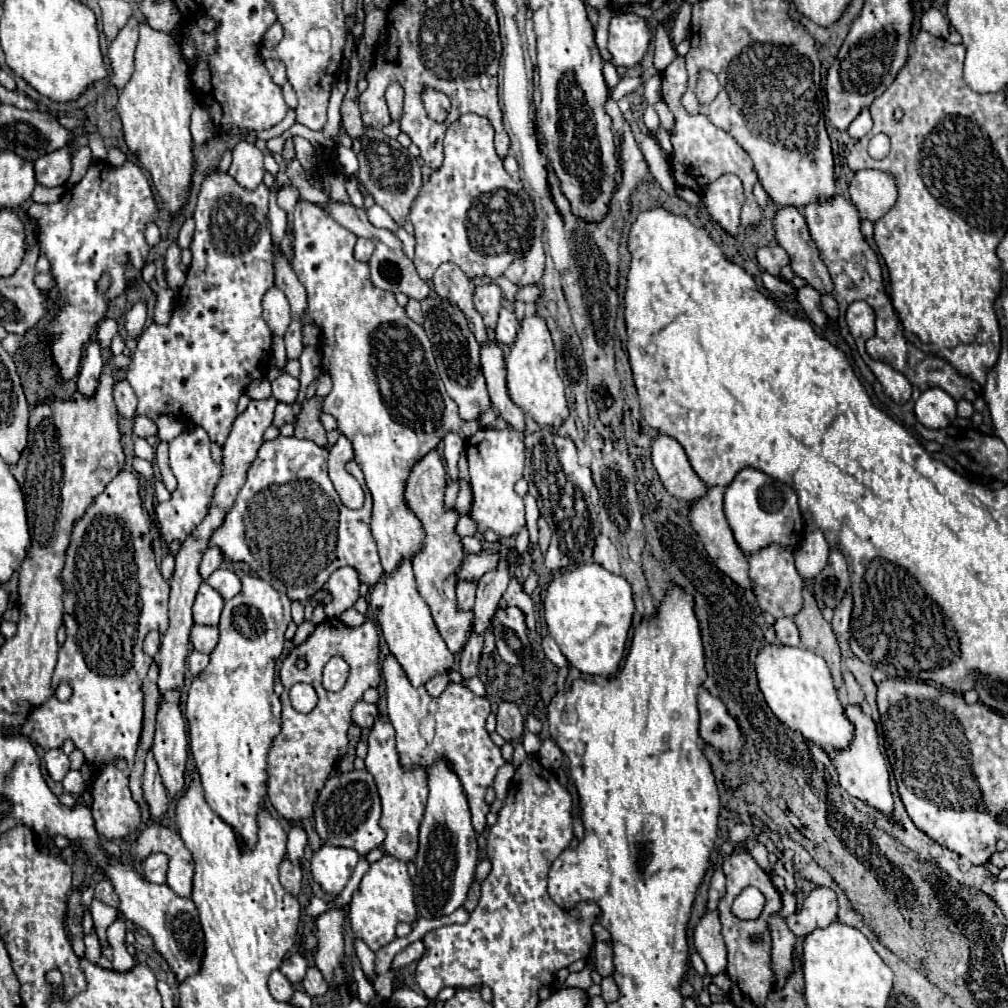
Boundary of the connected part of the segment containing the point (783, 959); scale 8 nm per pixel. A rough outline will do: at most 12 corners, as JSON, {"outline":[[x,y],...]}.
{"outline":[[784,891],[784,907],[770,917],[776,989],[792,971],[796,935],[786,917],[796,911],[796,895]]}

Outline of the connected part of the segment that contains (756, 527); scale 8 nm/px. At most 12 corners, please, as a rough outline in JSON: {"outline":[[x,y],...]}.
{"outline":[[752,467],[726,487],[744,555],[804,535],[794,489]]}

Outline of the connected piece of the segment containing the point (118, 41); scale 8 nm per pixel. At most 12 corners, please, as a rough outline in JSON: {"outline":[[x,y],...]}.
{"outline":[[132,15],[108,45],[110,87],[132,75],[138,17]]}

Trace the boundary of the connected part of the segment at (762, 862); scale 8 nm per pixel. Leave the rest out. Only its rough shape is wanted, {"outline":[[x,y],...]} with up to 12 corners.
{"outline":[[754,843],[750,855],[770,873],[768,849],[764,843]]}

